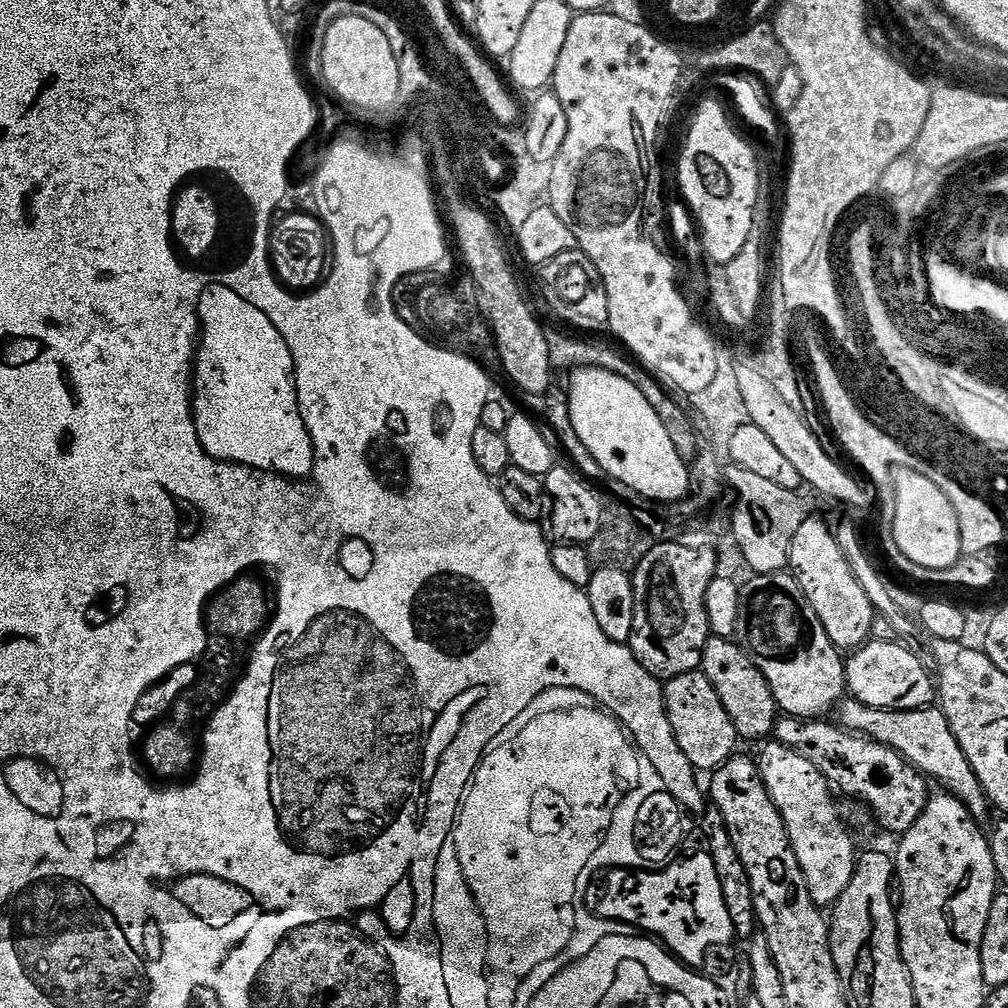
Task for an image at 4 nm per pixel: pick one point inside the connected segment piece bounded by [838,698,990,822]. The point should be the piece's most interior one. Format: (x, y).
(922, 736)

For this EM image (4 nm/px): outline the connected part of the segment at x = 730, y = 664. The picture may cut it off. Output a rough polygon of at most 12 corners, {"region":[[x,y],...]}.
{"region":[[712,636],[702,671],[741,741],[763,741],[776,699],[735,639]]}

